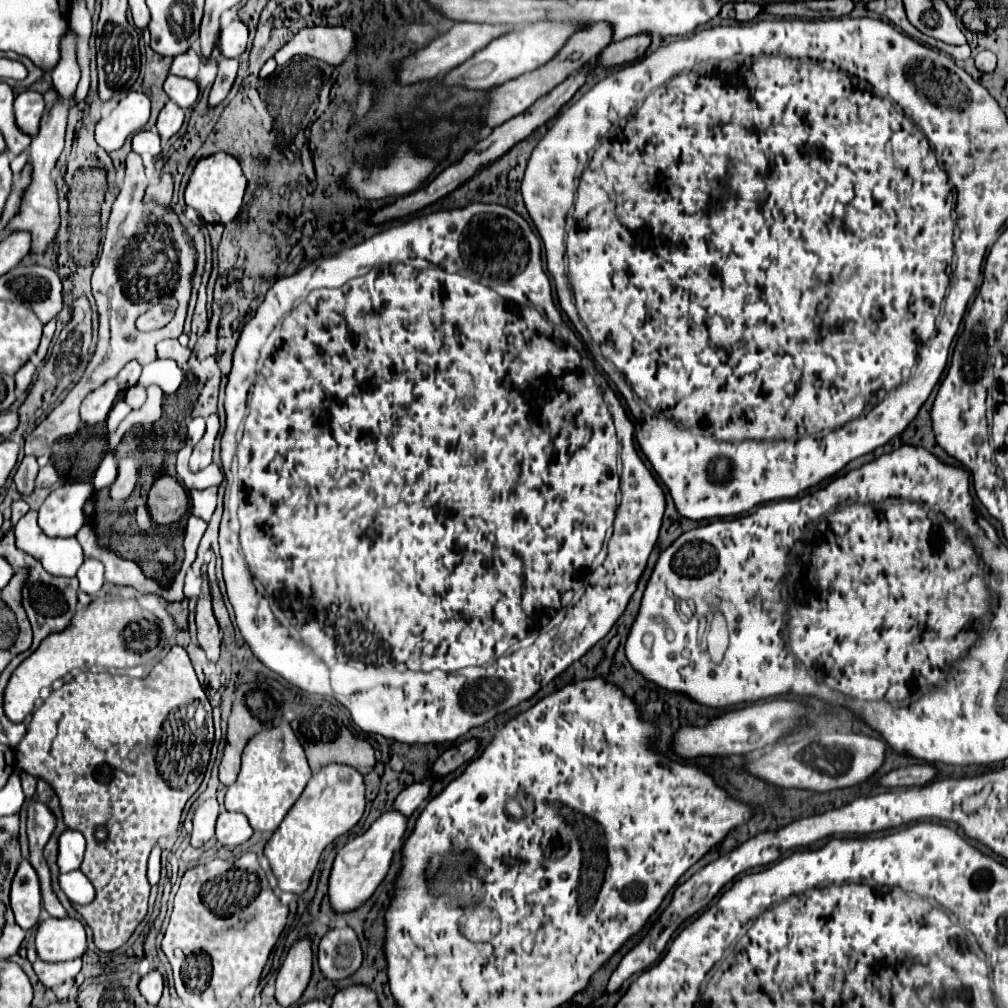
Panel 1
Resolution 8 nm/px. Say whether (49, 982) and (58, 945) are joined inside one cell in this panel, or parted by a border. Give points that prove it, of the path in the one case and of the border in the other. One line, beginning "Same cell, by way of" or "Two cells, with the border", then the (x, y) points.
Two cells, with the border (39, 959), (43, 960), (44, 962), (53, 963), (72, 961), (77, 959), (82, 960)

